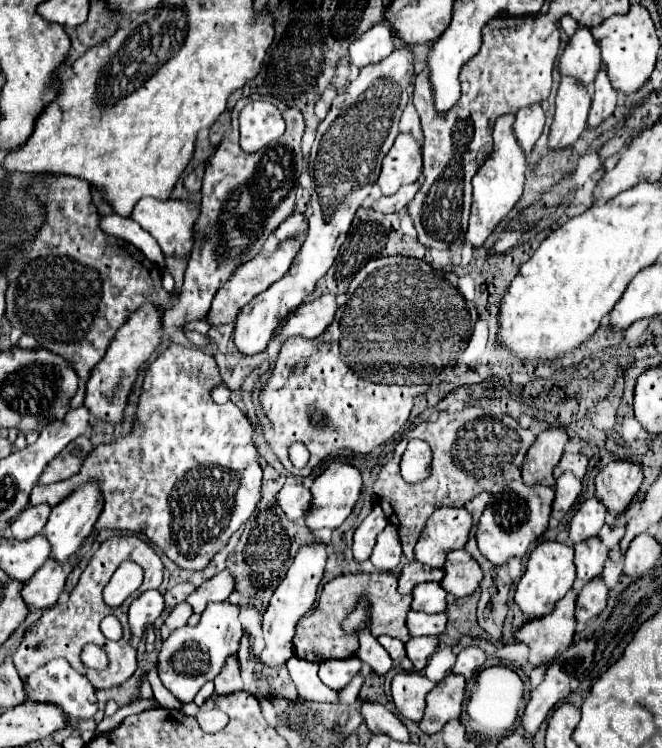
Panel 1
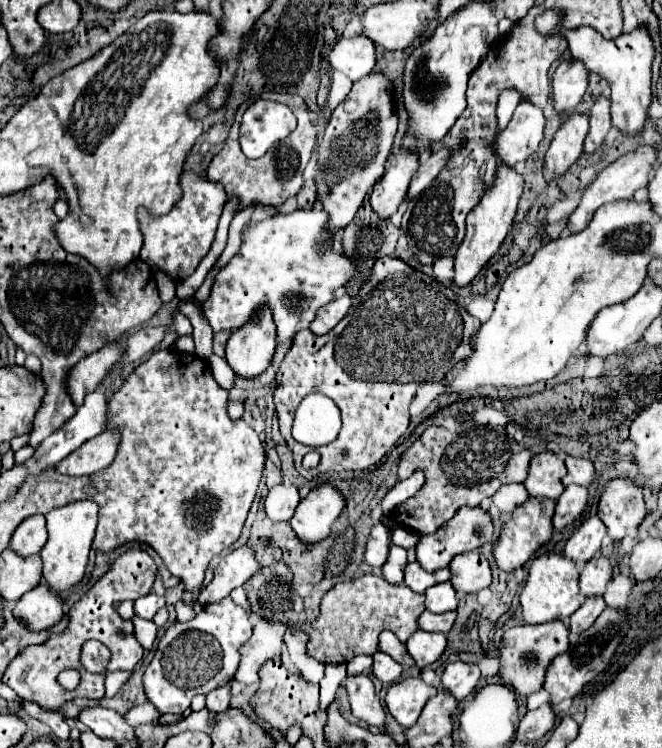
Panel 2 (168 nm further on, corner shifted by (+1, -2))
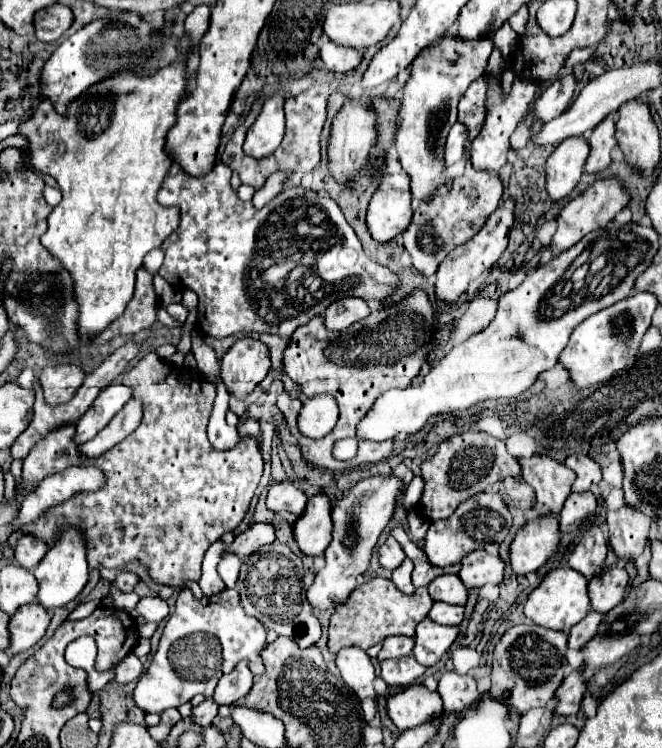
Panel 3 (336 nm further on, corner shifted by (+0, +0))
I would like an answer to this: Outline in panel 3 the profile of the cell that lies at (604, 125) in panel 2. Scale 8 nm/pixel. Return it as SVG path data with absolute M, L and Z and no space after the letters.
M612 117L604 119L590 135L590 155L586 159L586 173L600 173L612 163L612 149L618 145Z

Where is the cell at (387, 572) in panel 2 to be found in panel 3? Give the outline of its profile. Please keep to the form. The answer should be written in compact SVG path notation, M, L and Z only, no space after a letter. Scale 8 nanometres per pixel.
M406 559L406 563L402 563L402 567L398 567L398 569L392 571L392 581L394 581L394 585L396 585L402 593L406 593L406 595L412 595L412 593L416 591L416 587L412 585L410 573L412 573L412 563L410 563L410 559Z

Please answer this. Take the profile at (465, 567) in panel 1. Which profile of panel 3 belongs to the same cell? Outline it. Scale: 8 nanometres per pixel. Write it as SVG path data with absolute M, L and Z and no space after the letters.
M478 549L462 559L462 569L458 575L468 589L482 587L486 583L502 583L504 561L498 555L490 555L488 551Z

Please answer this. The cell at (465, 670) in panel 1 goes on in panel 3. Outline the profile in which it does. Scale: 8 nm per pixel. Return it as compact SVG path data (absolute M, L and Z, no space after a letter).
M446 671L440 677L438 693L444 701L446 713L460 713L480 699L480 693L476 691L476 681L468 675L458 675L454 671Z

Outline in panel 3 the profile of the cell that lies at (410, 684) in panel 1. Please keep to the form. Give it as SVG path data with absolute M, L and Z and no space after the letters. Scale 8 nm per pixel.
M410 685L388 699L388 715L398 731L406 731L440 717L442 699L424 685Z

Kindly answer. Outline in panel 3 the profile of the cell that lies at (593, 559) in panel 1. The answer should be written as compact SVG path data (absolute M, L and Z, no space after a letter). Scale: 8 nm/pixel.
M610 567L608 571L596 575L588 583L592 609L598 611L600 615L606 615L626 597L626 587L628 587L628 573L620 567Z

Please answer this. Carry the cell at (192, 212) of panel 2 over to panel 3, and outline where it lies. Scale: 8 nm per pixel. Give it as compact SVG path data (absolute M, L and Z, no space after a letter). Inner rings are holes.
M222 161L216 163L204 177L190 177L174 165L158 189L160 205L176 205L180 209L178 229L162 243L166 261L158 275L170 285L190 289L198 295L200 333L216 339L224 339L234 333L274 333L290 341L290 335L298 325L324 315L328 305L342 297L362 297L366 301L386 301L392 297L398 287L398 277L388 267L364 255L360 239L344 219L334 199L320 197L316 191L296 185L284 189L262 209L254 209L250 201L240 201L236 197L230 187L230 175L232 169ZM336 221L340 221L340 225ZM284 259L296 261L294 271L276 283L266 283L262 273L272 265L272 261L282 263ZM352 277L358 277L356 285L350 285Z

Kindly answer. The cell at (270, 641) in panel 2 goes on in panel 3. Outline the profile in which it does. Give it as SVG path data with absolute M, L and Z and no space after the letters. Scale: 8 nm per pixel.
M240 663L230 675L224 675L212 695L214 703L218 705L232 705L238 699L246 697L248 691L252 689L252 675L246 667L246 663Z

